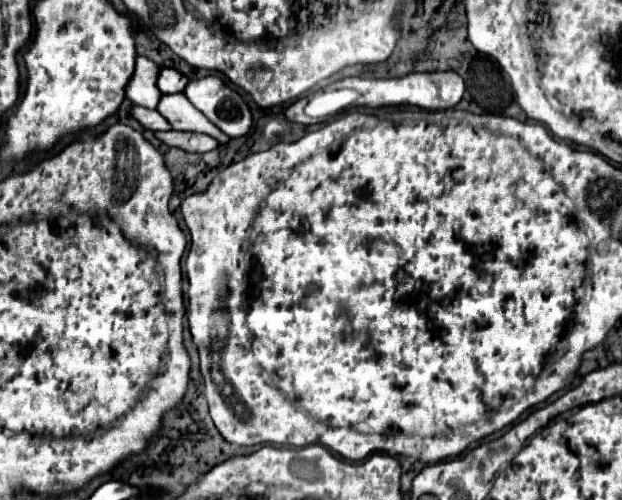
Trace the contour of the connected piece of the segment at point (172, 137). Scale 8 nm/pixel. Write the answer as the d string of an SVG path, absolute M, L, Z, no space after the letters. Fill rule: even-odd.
M155 132L155 136L173 148L181 148L185 152L211 152L219 146L219 142L207 134L193 134L193 132Z

